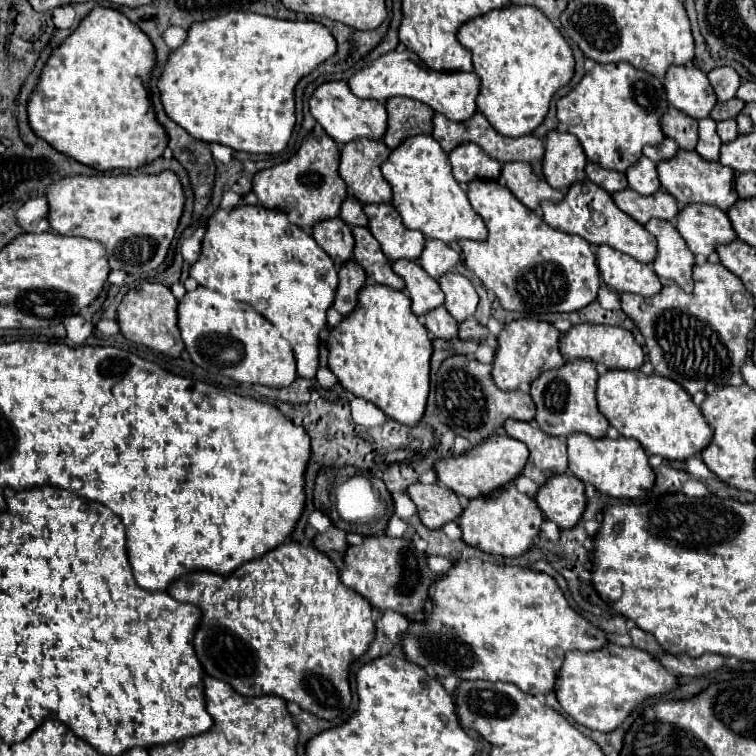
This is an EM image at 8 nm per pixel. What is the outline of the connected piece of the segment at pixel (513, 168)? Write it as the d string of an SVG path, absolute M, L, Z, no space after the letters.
M511 161L501 165L501 181L511 189L511 193L529 209L537 209L541 201L559 201L563 191L555 191L545 183L545 179L533 169L531 163Z

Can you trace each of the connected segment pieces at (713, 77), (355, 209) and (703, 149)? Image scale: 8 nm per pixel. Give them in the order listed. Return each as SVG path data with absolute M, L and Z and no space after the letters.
M721 65L721 67L715 67L713 71L707 73L707 79L717 95L717 101L727 101L727 99L733 99L735 97L735 91L739 89L741 85L741 79L737 75L737 71L729 65Z
M349 193L347 197L345 197L345 201L341 203L341 213L339 213L339 217L347 223L347 225L359 225L359 227L367 227L367 223L369 223L369 219L367 219L367 215L363 213L363 209L361 209L361 203Z
M711 117L701 119L699 121L699 141L697 141L695 151L707 161L717 161L719 149L721 149L721 139L715 131L715 121Z

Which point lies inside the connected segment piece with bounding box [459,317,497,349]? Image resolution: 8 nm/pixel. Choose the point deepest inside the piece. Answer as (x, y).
(469, 329)

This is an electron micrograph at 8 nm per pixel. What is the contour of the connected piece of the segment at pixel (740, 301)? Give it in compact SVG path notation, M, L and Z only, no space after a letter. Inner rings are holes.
M695 263L693 267L693 293L685 293L677 283L667 281L661 293L653 297L641 297L633 293L621 295L621 309L635 321L641 335L645 337L647 357L655 373L673 379L687 393L705 391L711 393L729 383L729 377L739 373L743 359L747 357L747 333L755 327L753 319L753 295L743 287L741 279L727 271L721 263Z

